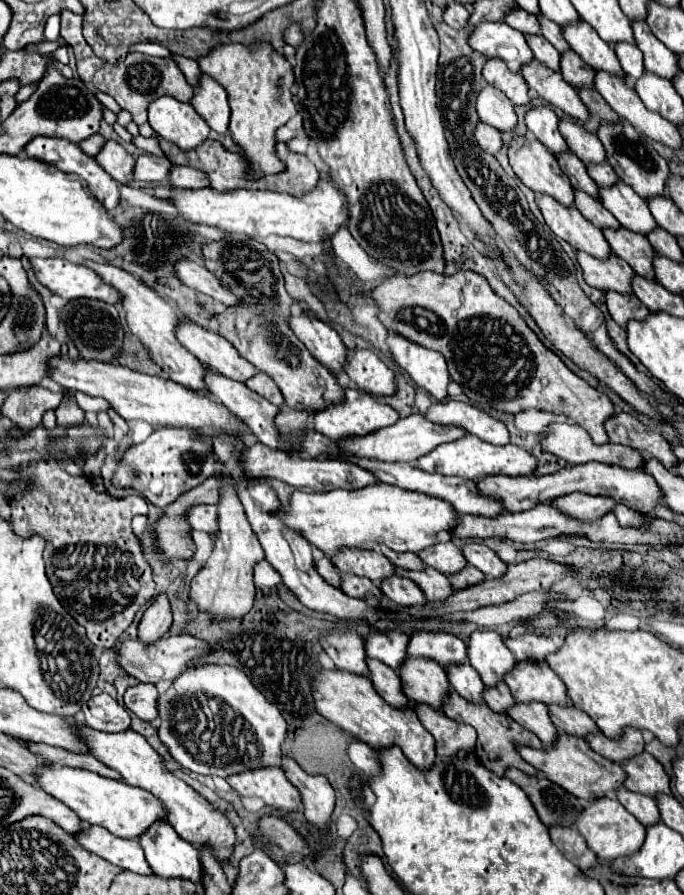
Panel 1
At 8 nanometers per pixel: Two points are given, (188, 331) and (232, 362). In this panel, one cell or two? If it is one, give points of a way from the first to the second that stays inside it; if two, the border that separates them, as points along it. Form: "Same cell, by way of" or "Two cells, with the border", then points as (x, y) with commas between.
Same cell, by way of (217, 354)

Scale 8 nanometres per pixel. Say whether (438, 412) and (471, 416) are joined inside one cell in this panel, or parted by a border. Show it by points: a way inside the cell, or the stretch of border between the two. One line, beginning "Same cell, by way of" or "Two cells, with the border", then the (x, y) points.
Same cell, by way of (468, 410)

